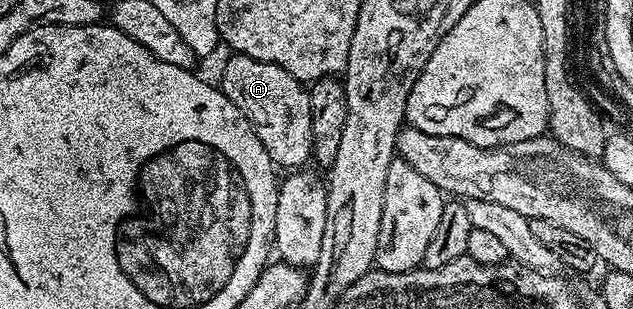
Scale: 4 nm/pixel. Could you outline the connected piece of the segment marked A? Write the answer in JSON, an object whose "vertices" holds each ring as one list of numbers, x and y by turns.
{"vertices":[[238,52,230,56,232,58,223,66,221,89,224,96,237,104,240,112,247,117,276,167,306,167,315,145,308,87,298,82,289,72,285,72,285,68,272,62,253,60]]}

